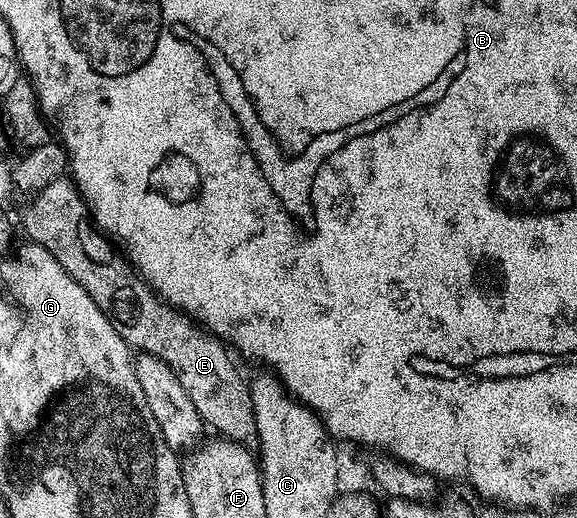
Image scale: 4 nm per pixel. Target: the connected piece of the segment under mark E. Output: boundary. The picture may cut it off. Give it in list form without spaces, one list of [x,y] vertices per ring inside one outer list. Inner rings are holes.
[[[67,176],[59,177],[28,202],[31,203],[23,214],[23,230],[28,234],[26,237],[45,248],[45,252],[49,252],[53,260],[57,260],[57,264],[61,264],[61,268],[65,268],[65,272],[69,272],[69,276],[73,276],[73,280],[77,280],[77,284],[81,284],[81,288],[85,288],[85,292],[93,296],[93,304],[97,304],[97,308],[105,312],[107,319],[115,325],[117,332],[127,341],[132,351],[152,354],[172,369],[188,392],[189,399],[193,400],[204,427],[211,429],[212,426],[219,433],[216,435],[222,436],[228,442],[254,443],[257,439],[257,416],[253,416],[251,387],[248,379],[243,379],[242,372],[235,367],[235,362],[231,359],[232,351],[214,334],[208,334],[200,323],[167,305],[152,290],[151,285],[136,274],[134,266],[116,249],[112,239],[97,229],[88,204],[74,181]]]

